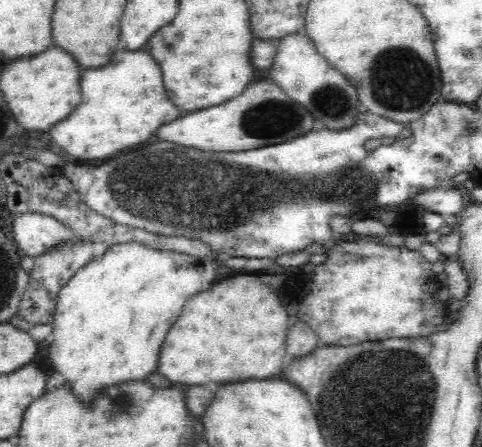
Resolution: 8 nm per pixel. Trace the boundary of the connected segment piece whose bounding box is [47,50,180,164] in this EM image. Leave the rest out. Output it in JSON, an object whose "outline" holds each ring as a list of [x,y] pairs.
{"outline":[[[116,50],[116,54],[110,58],[110,62],[108,62],[106,66],[92,70],[82,70],[81,100],[82,103],[75,110],[72,110],[66,119],[57,122],[56,126],[52,126],[47,133],[50,134],[54,145],[56,144],[57,147],[62,148],[60,152],[66,160],[74,160],[75,162],[82,160],[82,162],[86,162],[86,164],[88,164],[88,162],[92,164],[92,160],[106,160],[106,158],[112,158],[112,156],[118,154],[120,150],[126,150],[126,148],[130,148],[130,146],[136,146],[136,144],[146,142],[146,140],[154,134],[154,130],[158,130],[162,124],[168,124],[168,122],[172,122],[172,120],[176,120],[176,118],[180,116],[180,110],[178,110],[178,108],[168,100],[168,96],[166,96],[166,90],[164,90],[164,86],[162,86],[162,70],[160,70],[160,66],[154,62],[152,56],[144,54],[142,50],[136,50],[136,52],[118,52],[118,50]]]}

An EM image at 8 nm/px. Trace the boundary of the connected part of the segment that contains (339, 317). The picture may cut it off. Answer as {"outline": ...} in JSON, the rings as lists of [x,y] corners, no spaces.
{"outline":[[[356,235],[353,241],[339,239],[327,248],[326,262],[314,267],[310,292],[298,308],[297,318],[316,333],[320,345],[350,346],[364,341],[389,338],[424,338],[444,330],[447,306],[438,298],[441,286],[432,273],[432,263],[420,251],[376,242],[375,238]]]}

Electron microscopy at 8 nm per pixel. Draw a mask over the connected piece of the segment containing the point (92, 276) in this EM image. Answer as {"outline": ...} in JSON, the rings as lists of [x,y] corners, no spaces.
{"outline":[[[129,242],[109,246],[99,259],[94,258],[88,261],[80,270],[77,270],[76,274],[70,277],[70,280],[65,285],[62,285],[53,314],[53,332],[50,339],[50,354],[48,354],[48,358],[50,358],[50,364],[52,364],[55,372],[62,374],[66,387],[72,388],[72,392],[78,396],[80,401],[86,403],[86,405],[91,405],[95,396],[100,394],[105,388],[120,384],[120,382],[128,382],[128,380],[147,381],[148,375],[157,370],[158,350],[160,350],[162,340],[166,338],[170,326],[178,320],[184,304],[190,300],[186,296],[194,296],[200,290],[200,286],[202,286],[200,266],[202,266],[202,260],[198,257],[176,251],[156,250],[140,243]]]}

